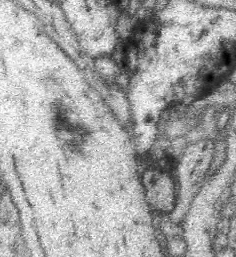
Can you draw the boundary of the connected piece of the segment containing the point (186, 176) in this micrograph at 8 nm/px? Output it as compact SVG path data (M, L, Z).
M202 140L188 148L184 147L182 158L177 160L175 170L177 183L174 208L166 214L174 224L183 222L191 202L206 181L207 172L214 160L214 141Z

